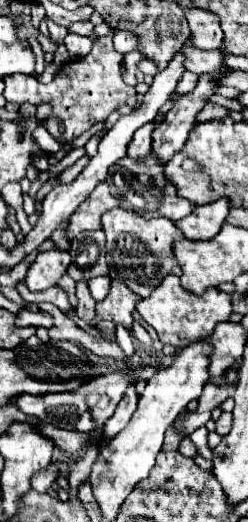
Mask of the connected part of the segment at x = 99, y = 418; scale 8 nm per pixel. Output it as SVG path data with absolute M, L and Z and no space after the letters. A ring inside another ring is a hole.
M145 367L145 369L129 369L127 373L109 373L101 377L93 377L91 381L83 383L75 391L65 393L51 393L51 395L19 395L17 407L25 415L33 415L43 423L61 427L61 429L75 429L75 431L103 431L103 423L113 415L117 403L121 401L125 389L137 379L149 379L157 373L159 367Z

